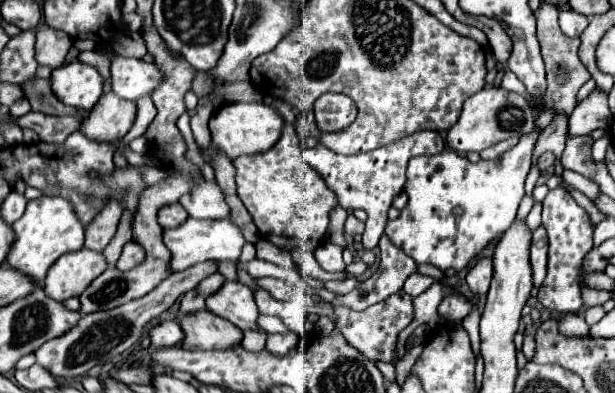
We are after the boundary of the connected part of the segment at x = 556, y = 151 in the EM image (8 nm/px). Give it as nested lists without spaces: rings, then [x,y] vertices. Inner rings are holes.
[[[557,113],[553,123],[547,125],[537,139],[537,145],[533,149],[533,163],[539,159],[539,155],[551,151],[556,157],[555,173],[562,176],[561,153],[565,149],[565,141],[567,141],[567,113]]]

